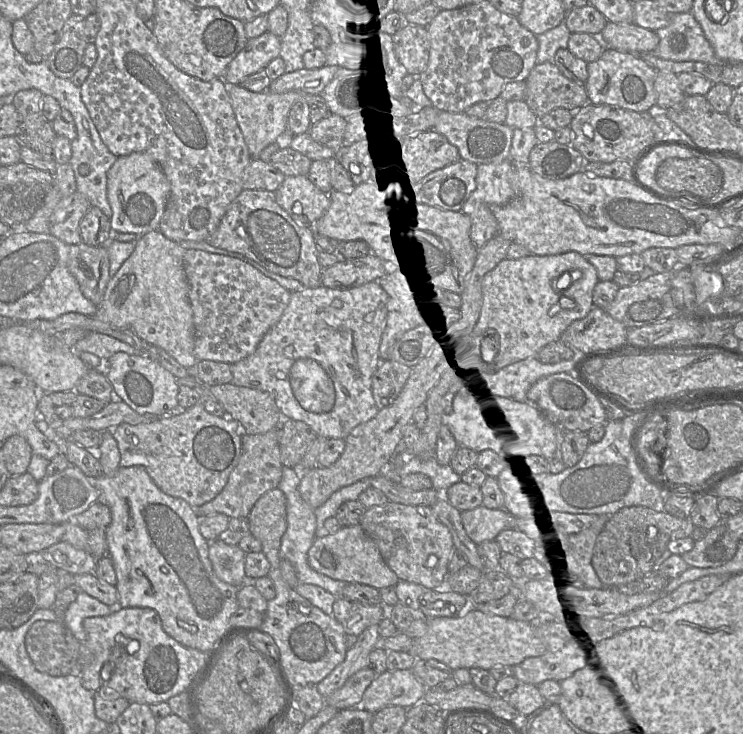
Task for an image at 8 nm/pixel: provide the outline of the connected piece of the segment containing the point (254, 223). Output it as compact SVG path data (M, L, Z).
M243 189L230 203L217 230L206 242L243 254L270 272L298 280L305 288L322 285L323 267L319 263L320 249L314 230L297 224L277 204L275 192Z

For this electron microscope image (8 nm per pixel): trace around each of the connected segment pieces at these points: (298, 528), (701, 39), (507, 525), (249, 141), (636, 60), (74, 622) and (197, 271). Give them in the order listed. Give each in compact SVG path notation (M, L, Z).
M283 465L282 478L277 487L282 490L287 499L287 528L280 543L280 559L287 559L294 565L299 583L316 585L335 596L340 596L347 583L318 573L308 563L308 551L317 537L317 522L313 509L303 500L299 492L300 480L301 471L298 468Z
M691 11L672 15L670 23L657 30L656 33L659 37L659 44L651 53L659 58L676 62L726 63L716 57L712 46Z
M483 505L461 512L461 519L469 538L480 544L495 540L506 529L517 528L517 517L506 509L489 509Z
M225 83L226 92L231 100L232 109L241 130L244 141L252 159L258 159L260 153L288 130L288 116L291 107L299 101L306 102L310 108L328 111L327 105L321 96L305 92L286 92L274 94L269 91L260 93L251 92L241 85Z
M605 47L597 60L587 64L588 78L584 85L591 104L618 106L635 112L658 111L654 89L657 71L639 55Z
M82 591L66 609L62 623L77 640L83 642L86 639L86 633L82 626L83 620L88 617L105 616L112 611L112 607Z
M187 249L183 265L195 327L197 360L233 364L257 348L267 331L281 318L291 292L253 266L230 256Z

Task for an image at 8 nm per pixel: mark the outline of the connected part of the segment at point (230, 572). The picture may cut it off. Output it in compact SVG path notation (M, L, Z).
M223 541L209 542L209 559L216 576L231 585L240 587L246 581L246 553L238 545L229 545Z

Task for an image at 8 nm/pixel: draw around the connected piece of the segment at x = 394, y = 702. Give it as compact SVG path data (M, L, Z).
M412 668L386 670L367 687L361 707L372 714L388 706L408 709L420 703L426 692L427 688L415 677Z

